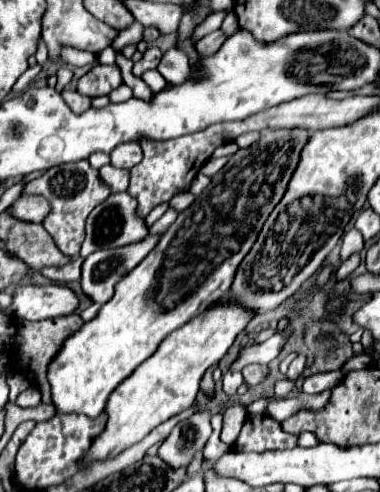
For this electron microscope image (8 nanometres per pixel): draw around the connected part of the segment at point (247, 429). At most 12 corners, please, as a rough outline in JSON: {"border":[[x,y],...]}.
{"border":[[247,415],[239,451],[297,447],[269,415]]}

